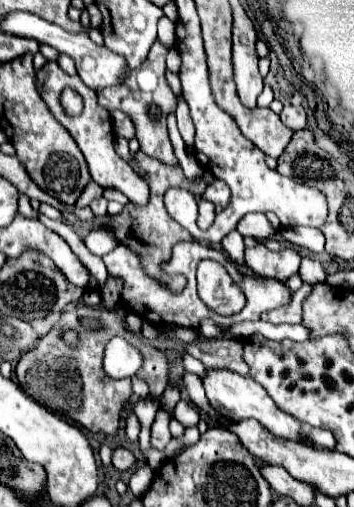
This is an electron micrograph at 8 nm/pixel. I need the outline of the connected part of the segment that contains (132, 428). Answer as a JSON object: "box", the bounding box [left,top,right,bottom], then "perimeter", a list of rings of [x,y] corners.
{"box":[125,413,141,442],"perimeter":[[[131,413],[131,415],[127,417],[127,425],[125,425],[126,435],[131,441],[135,442],[138,441],[140,431],[141,421],[137,419],[135,413]]]}

